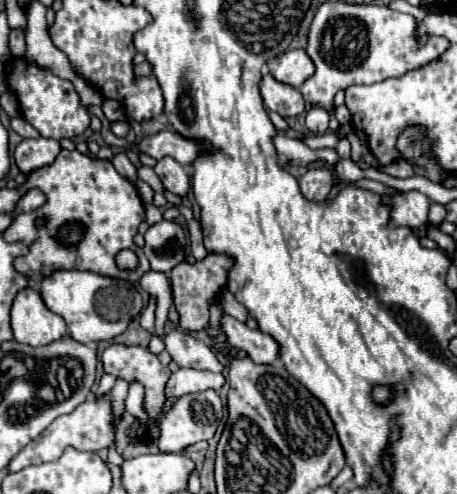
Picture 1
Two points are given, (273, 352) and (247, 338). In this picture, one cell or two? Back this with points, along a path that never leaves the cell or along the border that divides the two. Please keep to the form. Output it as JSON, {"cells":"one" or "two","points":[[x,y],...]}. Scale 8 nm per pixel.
{"cells":"one","points":[[255,351]]}

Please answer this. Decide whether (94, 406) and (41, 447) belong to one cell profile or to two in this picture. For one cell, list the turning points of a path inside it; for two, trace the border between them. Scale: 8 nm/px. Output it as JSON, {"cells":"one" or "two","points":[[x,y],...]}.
{"cells":"one","points":[[65,420]]}

